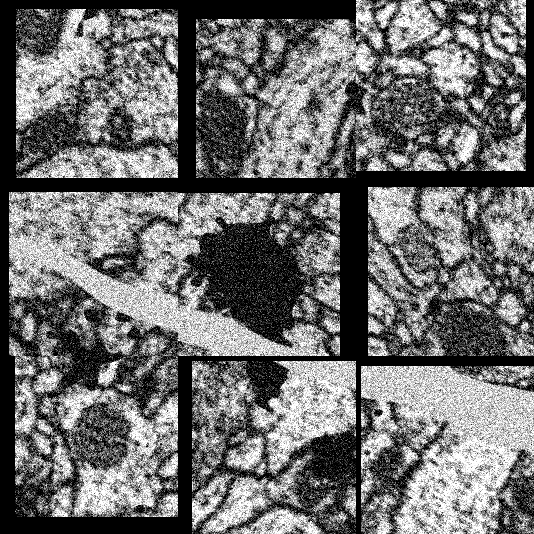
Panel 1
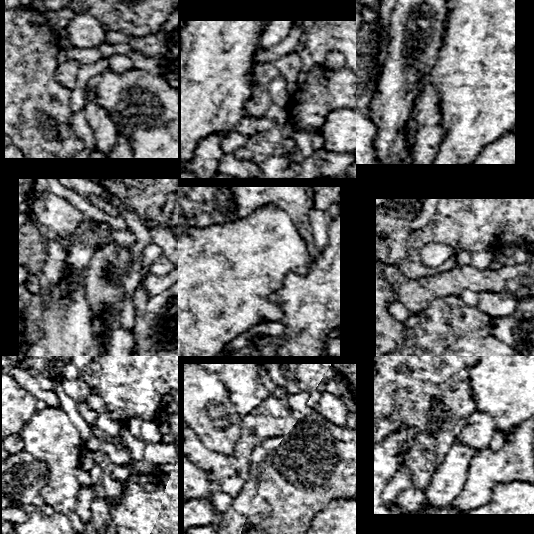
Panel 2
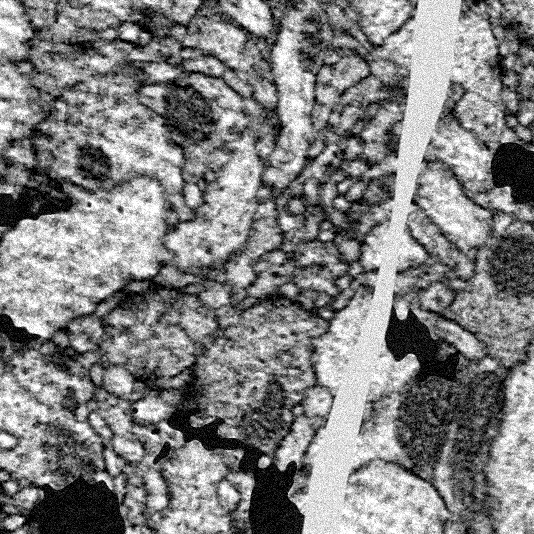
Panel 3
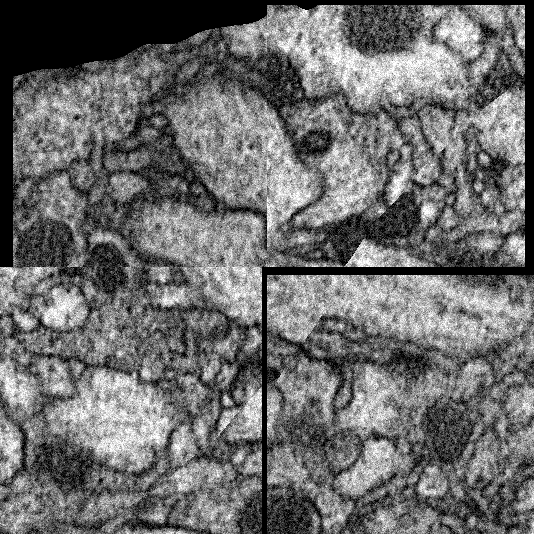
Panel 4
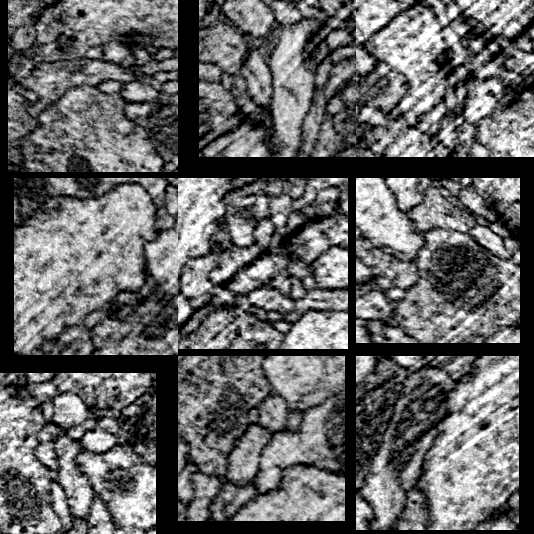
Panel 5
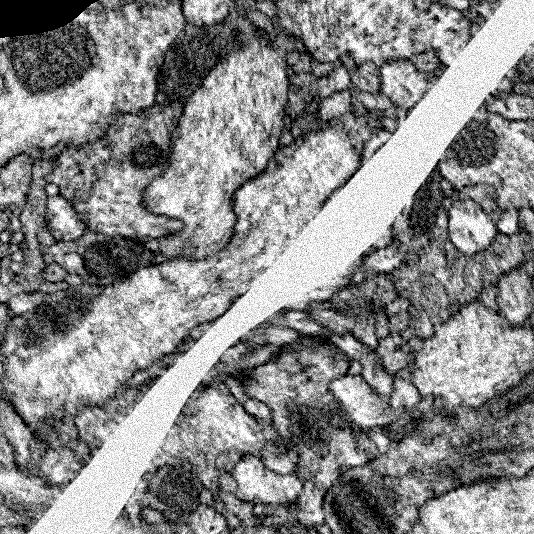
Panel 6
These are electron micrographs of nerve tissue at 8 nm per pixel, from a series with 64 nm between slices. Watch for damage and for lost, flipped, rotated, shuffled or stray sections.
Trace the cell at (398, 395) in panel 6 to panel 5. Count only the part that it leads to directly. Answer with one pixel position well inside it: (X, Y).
(387, 337)

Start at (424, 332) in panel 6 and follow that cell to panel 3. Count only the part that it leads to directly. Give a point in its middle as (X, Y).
(247, 375)

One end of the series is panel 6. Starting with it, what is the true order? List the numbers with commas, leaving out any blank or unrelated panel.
6, 4, 1, 2, 5, 3

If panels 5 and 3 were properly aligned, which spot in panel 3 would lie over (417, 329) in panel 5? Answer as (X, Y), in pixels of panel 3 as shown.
(471, 322)

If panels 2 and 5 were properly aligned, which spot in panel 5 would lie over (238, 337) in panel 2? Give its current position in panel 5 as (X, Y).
(100, 308)

